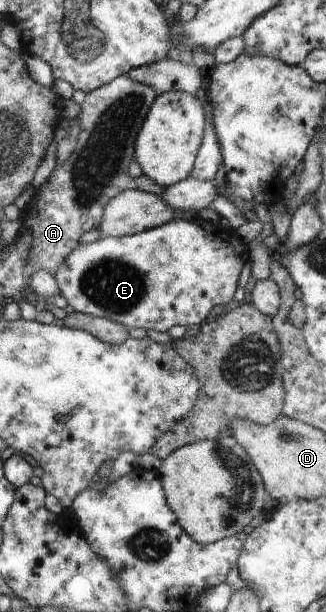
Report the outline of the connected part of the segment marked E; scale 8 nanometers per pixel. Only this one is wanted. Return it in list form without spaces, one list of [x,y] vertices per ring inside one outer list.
[[[176,219],[157,228],[152,228],[131,236],[119,238],[104,236],[89,244],[78,244],[78,247],[70,255],[65,257],[65,260],[61,263],[57,271],[53,273],[53,276],[58,284],[58,289],[60,289],[59,294],[66,299],[67,305],[70,305],[74,309],[74,312],[82,312],[83,314],[90,314],[94,317],[110,318],[112,321],[130,326],[131,328],[140,327],[140,329],[155,329],[159,332],[168,332],[171,327],[176,327],[176,325],[188,327],[188,325],[202,323],[208,317],[208,313],[212,311],[212,307],[223,305],[229,308],[233,305],[232,295],[236,291],[238,275],[240,275],[240,269],[244,267],[244,255],[246,253],[248,253],[246,243],[234,231],[230,231],[230,227],[228,227],[228,231],[220,231],[220,228],[216,229],[214,223],[208,223],[208,220],[206,220],[206,227],[204,227],[201,220],[198,219],[194,221]]]

